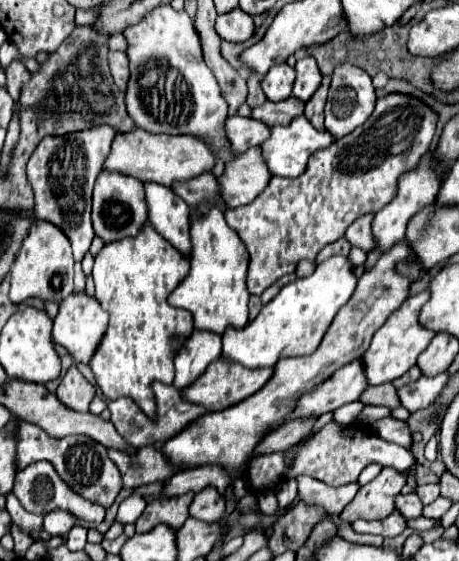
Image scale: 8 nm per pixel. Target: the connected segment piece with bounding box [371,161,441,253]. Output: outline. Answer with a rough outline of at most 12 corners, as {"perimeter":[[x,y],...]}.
{"perimeter":[[431,161],[399,179],[373,219],[377,251],[405,239],[407,223],[433,205],[441,173]]}

